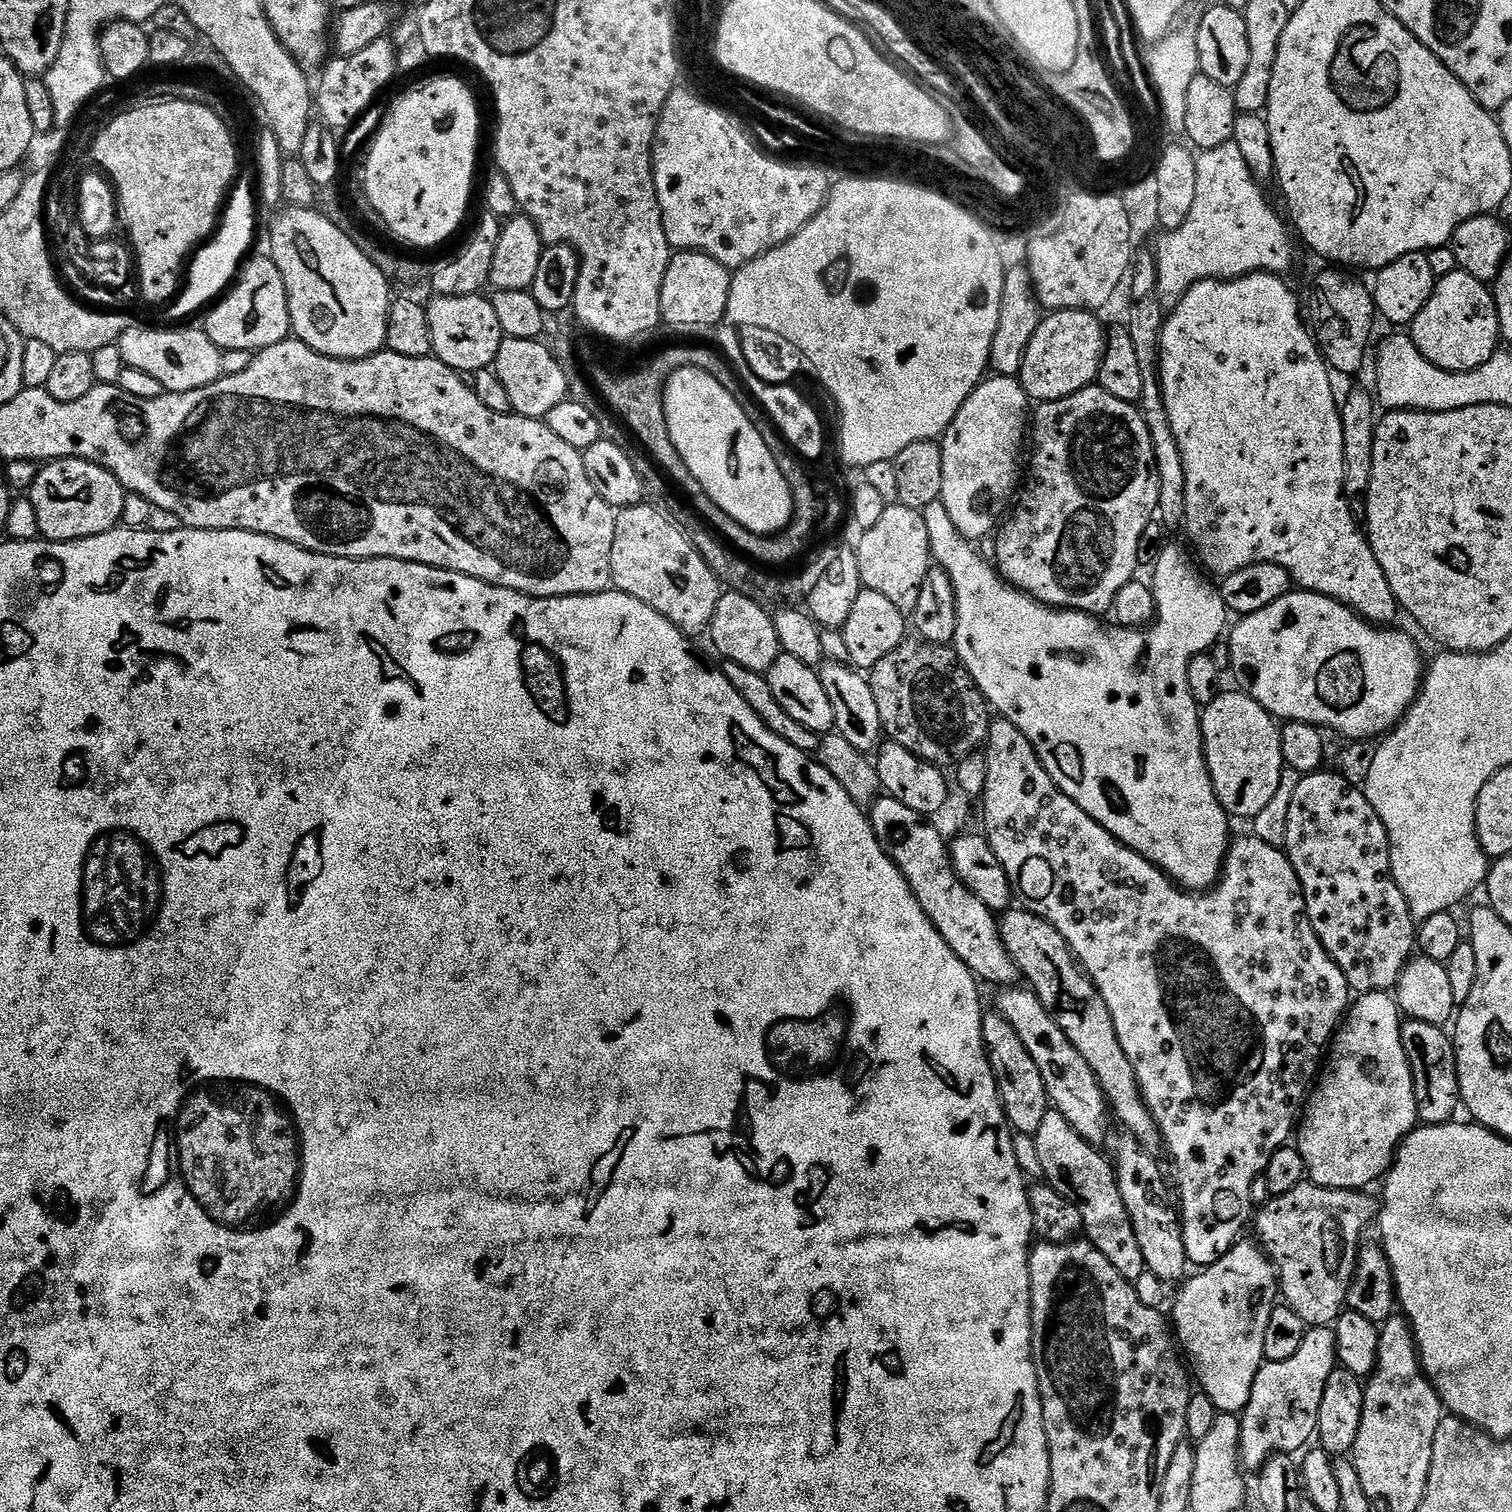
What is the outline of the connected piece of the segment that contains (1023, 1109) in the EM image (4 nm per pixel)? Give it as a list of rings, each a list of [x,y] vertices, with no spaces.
[[[995,1010],[984,1013],[982,1038],[984,1049],[988,1052],[988,1060],[992,1064],[992,1073],[1000,1086],[1000,1100],[1004,1103],[1004,1113],[1008,1116],[1009,1125],[1019,1135],[1021,1132],[1028,1138],[1035,1137],[1042,1118],[1046,1118],[1050,1110],[1050,1101],[1046,1082],[1042,1082],[1042,1074],[1038,1074],[1038,1066],[1034,1066],[1034,1058],[1030,1058],[1030,1050],[1022,1046],[1022,1038],[1018,1038],[1014,1026],[1010,1026],[1010,1022],[1006,1022],[1001,1012]]]

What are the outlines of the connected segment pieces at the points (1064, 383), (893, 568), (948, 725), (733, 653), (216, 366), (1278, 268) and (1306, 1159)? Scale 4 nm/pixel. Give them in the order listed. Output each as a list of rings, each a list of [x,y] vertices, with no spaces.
[[[1062,310],[1049,311],[1041,319],[1030,346],[1026,346],[1018,377],[1029,401],[1061,400],[1097,383],[1106,328],[1096,316],[1099,315],[1092,310]]]
[[[898,502],[889,504],[882,518],[859,538],[860,544],[855,545],[855,550],[861,585],[874,590],[874,594],[884,595],[900,612],[913,612],[918,606],[918,594],[922,594],[922,582],[926,582],[926,574],[934,564],[924,513]]]
[[[905,638],[898,650],[890,650],[890,654],[886,654],[878,666],[870,669],[870,683],[883,735],[898,746],[906,746],[906,750],[922,760],[929,760],[937,766],[955,766],[987,741],[990,705],[972,681],[971,674],[964,669],[955,647],[931,644],[919,638]]]
[[[725,591],[721,595],[718,606],[714,610],[710,637],[712,644],[721,652],[724,660],[738,662],[738,666],[746,666],[746,670],[767,673],[770,666],[782,654],[775,622],[763,603],[756,603],[742,593]]]
[[[133,323],[118,341],[125,365],[151,374],[156,381],[162,382],[165,392],[189,392],[210,386],[222,375],[222,349],[209,338],[207,332],[196,328],[143,328],[142,325]]]
[[[1231,140],[1222,146],[1214,146],[1214,150],[1200,152],[1196,156],[1196,169],[1198,187],[1194,189],[1194,206],[1190,209],[1190,218],[1186,218],[1178,230],[1164,232],[1154,247],[1158,294],[1161,304],[1168,310],[1175,308],[1190,286],[1203,280],[1233,280],[1239,276],[1249,276],[1252,272],[1288,274],[1284,272],[1292,268],[1293,233],[1285,217],[1280,217],[1268,205],[1260,189],[1263,188],[1261,181],[1252,177],[1250,166],[1246,166],[1246,158],[1242,158],[1242,150],[1238,150],[1235,142]]]
[[[1365,992],[1357,995],[1355,999],[1351,1001],[1350,1007],[1340,1027],[1337,1028],[1336,1034],[1332,1038],[1332,1043],[1326,1053],[1326,1063],[1319,1073],[1318,1083],[1311,1089],[1306,1101],[1306,1107],[1302,1113],[1302,1119],[1298,1124],[1298,1131],[1294,1136],[1295,1147],[1300,1149],[1302,1162],[1304,1163],[1304,1171],[1307,1179],[1311,1181],[1311,1183],[1322,1186],[1323,1188],[1367,1189],[1369,1187],[1367,1184],[1374,1183],[1376,1179],[1379,1181],[1381,1177],[1387,1173],[1388,1169],[1392,1167],[1396,1149],[1400,1147],[1400,1143],[1417,1127],[1416,1095],[1414,1094],[1414,1082],[1412,1081],[1410,1062],[1406,1058],[1406,1050],[1402,1046],[1402,1034],[1400,1033],[1401,1023],[1402,1013],[1400,1008],[1396,1004],[1395,999],[1387,992]]]

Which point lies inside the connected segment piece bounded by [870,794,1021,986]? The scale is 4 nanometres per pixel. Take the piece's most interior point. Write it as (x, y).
(923, 857)

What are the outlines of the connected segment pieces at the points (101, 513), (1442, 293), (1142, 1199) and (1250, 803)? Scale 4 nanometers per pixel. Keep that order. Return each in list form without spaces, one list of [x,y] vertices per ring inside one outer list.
[[[78,458],[47,461],[32,479],[30,489],[39,535],[58,542],[106,534],[117,527],[125,495],[124,487],[101,464]]]
[[[1459,270],[1439,277],[1430,294],[1430,302],[1426,302],[1426,306],[1422,306],[1422,314],[1412,320],[1410,335],[1420,353],[1442,370],[1469,372],[1482,366],[1482,362],[1489,360],[1502,344],[1498,310],[1494,306],[1491,287],[1485,281]]]
[[[1127,1130],[1119,1131],[1113,1131],[1109,1135],[1106,1155],[1116,1169],[1116,1181],[1122,1194],[1122,1202],[1126,1206],[1126,1214],[1134,1226],[1138,1246],[1142,1246],[1145,1269],[1153,1272],[1165,1285],[1172,1286],[1175,1280],[1183,1281],[1186,1276],[1184,1271],[1189,1271],[1190,1268],[1186,1258],[1180,1213],[1170,1195],[1169,1185],[1168,1188],[1164,1185],[1164,1172],[1155,1161],[1153,1153],[1147,1152]]]
[[[1221,691],[1220,696],[1214,698],[1214,702],[1203,705],[1200,713],[1200,733],[1204,739],[1204,757],[1208,763],[1210,778],[1214,782],[1214,790],[1218,794],[1218,802],[1228,811],[1229,817],[1253,818],[1274,798],[1286,767],[1280,741],[1281,725],[1275,716],[1271,716],[1257,700],[1250,698],[1247,692],[1235,691]]]

